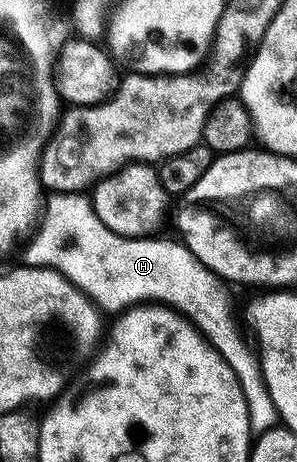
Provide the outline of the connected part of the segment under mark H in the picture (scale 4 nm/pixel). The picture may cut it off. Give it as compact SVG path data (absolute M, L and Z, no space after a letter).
M52 193L43 206L38 232L27 242L29 245L24 249L22 261L25 266L32 261L40 261L42 269L57 269L67 281L71 281L76 288L81 289L92 300L92 304L103 310L105 314L119 314L137 303L159 303L175 309L177 313L183 313L234 371L235 378L238 379L239 386L242 388L243 398L246 399L247 418L250 419L253 436L260 436L266 430L275 428L279 422L279 413L265 385L260 358L255 348L250 343L250 346L248 345L238 325L228 291L229 286L217 273L207 269L179 240L156 240L160 239L155 236L123 237L110 231L110 227L106 227L106 223L98 219L92 202L87 196L79 193Z

